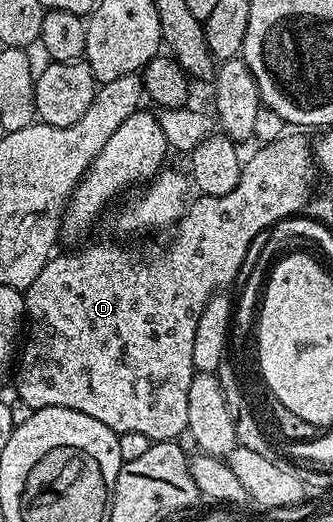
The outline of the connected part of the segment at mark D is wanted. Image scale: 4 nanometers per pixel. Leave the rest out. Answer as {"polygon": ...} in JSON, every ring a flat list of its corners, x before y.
{"polygon":[[290,132,285,138,259,145,258,151,251,158,247,157,243,161,240,180,236,188,232,188,232,192,224,196,204,194,195,197,187,205,182,217,178,219,176,229,173,231,174,239,163,254,137,254,126,246,90,246,79,254,55,253,46,261,44,268,40,268,40,276,36,276,36,280,32,280,30,287,24,291,25,321,28,325,24,330,24,345,16,362,16,378,18,374,18,398,24,405,30,406,26,408,31,411,44,408,72,408,76,412,84,412,84,416,92,416,92,420,100,420,100,424,104,424,117,435,141,432,142,435,150,438,151,443,178,440,181,439,181,434,187,433,188,390,192,388,192,380,196,373,192,360,192,343,196,341,196,324,200,324,200,314,204,312,211,296,226,288,226,285,237,276,238,269,242,265,243,267,247,265,246,253,249,252,254,237,261,230,261,234,269,231,282,219,301,215,305,211,302,209,305,208,310,193,314,190,316,159,312,153,311,143,309,141,306,143,298,134,301,133]]}

